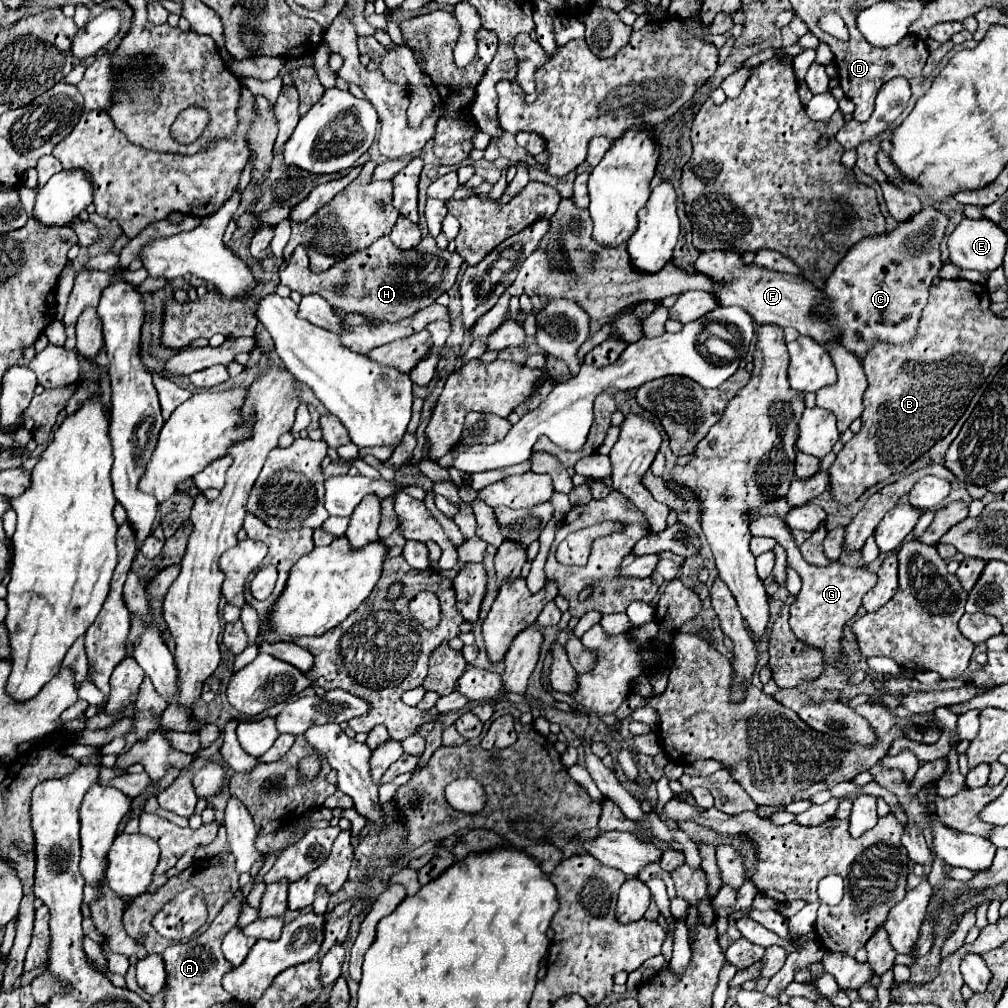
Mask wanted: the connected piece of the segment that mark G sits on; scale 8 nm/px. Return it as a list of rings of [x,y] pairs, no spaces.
[[[757,516],[751,522],[751,534],[753,536],[767,536],[767,538],[777,540],[787,552],[787,564],[793,566],[803,580],[803,588],[801,588],[797,600],[791,604],[789,626],[791,626],[793,634],[803,644],[821,650],[825,664],[831,664],[831,666],[839,668],[839,672],[845,672],[847,670],[847,660],[841,658],[843,656],[843,644],[841,644],[843,642],[843,626],[859,612],[861,598],[865,596],[865,592],[869,592],[875,586],[877,574],[871,572],[869,568],[845,566],[839,560],[831,562],[825,568],[807,564],[803,560],[799,548],[795,546],[795,540],[789,532],[789,526],[777,516],[761,516],[761,518]]]

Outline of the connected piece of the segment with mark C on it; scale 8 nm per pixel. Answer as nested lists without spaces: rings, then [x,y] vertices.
[[[927,208],[893,232],[861,240],[847,252],[825,286],[829,320],[839,328],[843,348],[861,358],[877,340],[905,344],[917,334],[931,280],[943,266],[939,244],[947,222],[945,214]]]

